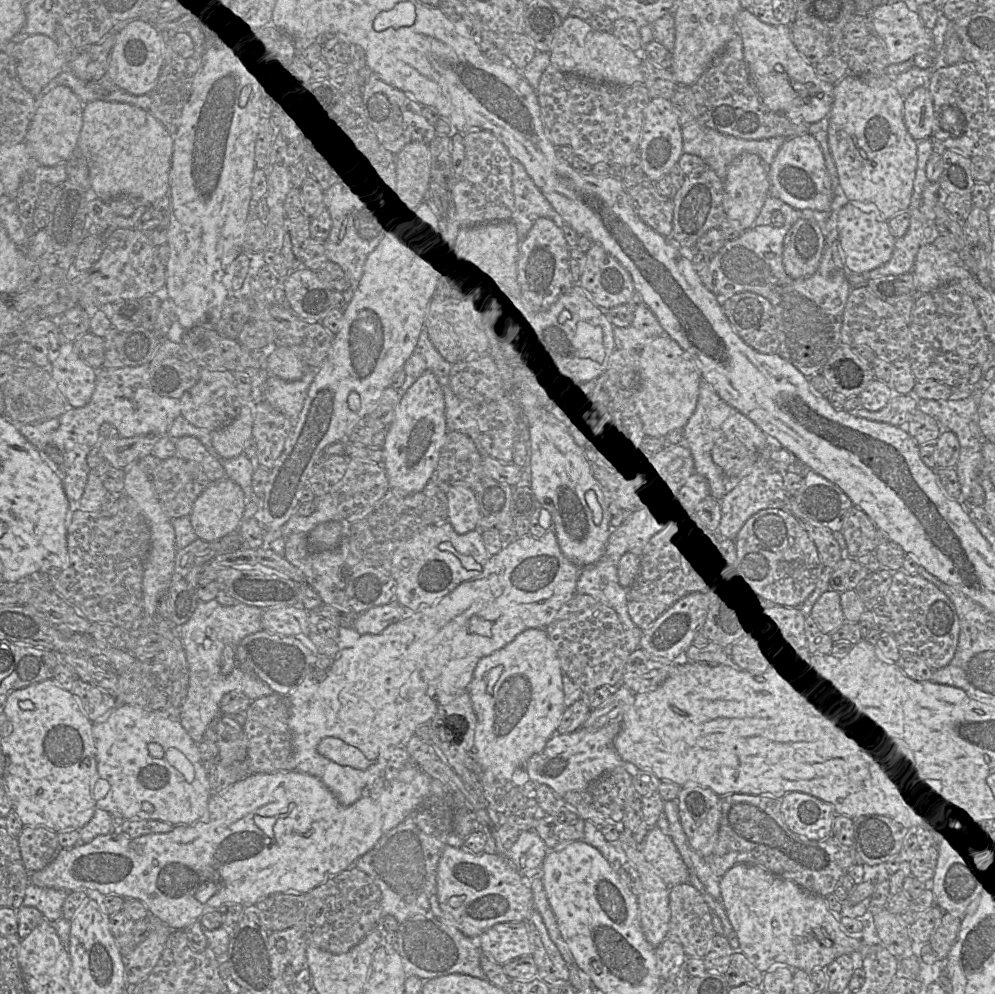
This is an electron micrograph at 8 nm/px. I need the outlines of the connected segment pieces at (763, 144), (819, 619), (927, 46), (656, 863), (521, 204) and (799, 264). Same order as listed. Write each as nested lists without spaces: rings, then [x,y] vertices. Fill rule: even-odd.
[[[697,121],[682,126],[683,152],[699,156],[724,180],[728,166],[739,155],[752,153],[758,155],[763,163],[769,168],[779,149],[787,140],[784,137],[773,137],[762,140],[745,140],[731,135],[720,133],[711,128],[707,128]]]
[[[828,590],[824,592],[813,605],[809,614],[823,633],[830,635],[838,629],[845,620],[840,605],[840,593]]]
[[[905,2],[881,5],[867,15],[873,34],[877,35],[886,46],[889,64],[899,64],[913,59],[917,53],[933,52],[932,30],[927,29],[919,15],[911,11]]]
[[[656,825],[650,827],[641,847],[645,859],[652,865],[655,872],[668,886],[688,882],[689,868],[685,864],[670,835],[663,833]]]
[[[512,159],[512,191],[514,194],[514,212],[511,220],[515,223],[520,240],[524,238],[538,218],[553,220],[559,227],[564,221],[545,198],[525,167]]]
[[[801,218],[787,232],[783,243],[783,266],[794,278],[816,272],[824,251],[824,235],[814,218]]]

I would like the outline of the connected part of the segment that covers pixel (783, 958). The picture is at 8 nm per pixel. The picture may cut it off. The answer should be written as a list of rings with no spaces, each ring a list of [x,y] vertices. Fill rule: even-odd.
[[[736,864],[720,878],[719,884],[721,902],[738,937],[740,951],[763,973],[777,966],[804,971],[825,969],[840,955],[858,954],[864,945],[860,934],[845,932],[839,916],[829,910],[823,896],[806,891],[795,882],[779,877],[760,866]]]

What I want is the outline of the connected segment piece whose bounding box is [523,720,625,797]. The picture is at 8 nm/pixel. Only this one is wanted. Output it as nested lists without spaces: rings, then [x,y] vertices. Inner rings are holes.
[[[613,720],[598,729],[580,728],[568,734],[555,733],[540,753],[524,763],[523,769],[532,781],[549,786],[561,797],[567,792],[582,790],[606,772],[625,766],[614,747],[620,729],[620,720]]]

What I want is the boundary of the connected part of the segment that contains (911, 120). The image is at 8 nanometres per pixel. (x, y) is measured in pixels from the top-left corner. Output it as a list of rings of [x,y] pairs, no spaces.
[[[918,87],[904,99],[904,123],[914,140],[932,137],[934,106],[928,87]]]

